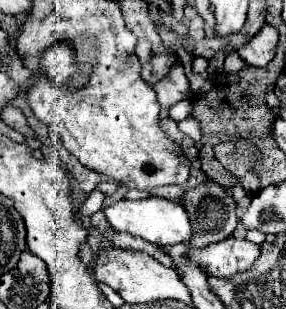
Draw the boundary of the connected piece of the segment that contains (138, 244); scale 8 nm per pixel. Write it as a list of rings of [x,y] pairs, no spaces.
[[[101,210],[91,216],[91,223],[96,227],[111,246],[116,248],[131,248],[132,250],[139,250],[151,254],[154,258],[157,258],[163,265],[173,268],[172,260],[167,257],[161,249],[155,244],[151,244],[142,238],[134,237],[127,233],[115,233],[114,230],[109,228],[108,224],[101,224]]]

